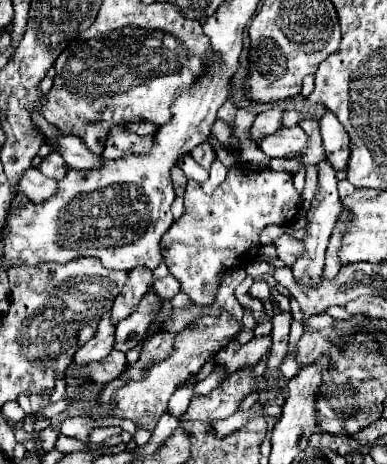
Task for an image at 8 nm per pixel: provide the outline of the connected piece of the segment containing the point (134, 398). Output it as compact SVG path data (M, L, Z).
M219 311L219 315L199 315L185 331L181 331L177 335L177 343L173 345L173 353L165 359L155 363L149 371L147 377L141 381L131 381L127 385L123 385L117 395L117 407L109 413L103 411L103 417L125 417L131 419L137 427L153 431L159 417L165 413L169 397L179 389L179 385L187 383L193 375L197 375L201 371L201 367L215 357L221 349L227 347L227 343L233 339L233 335L241 329L241 323L231 317L227 311Z

